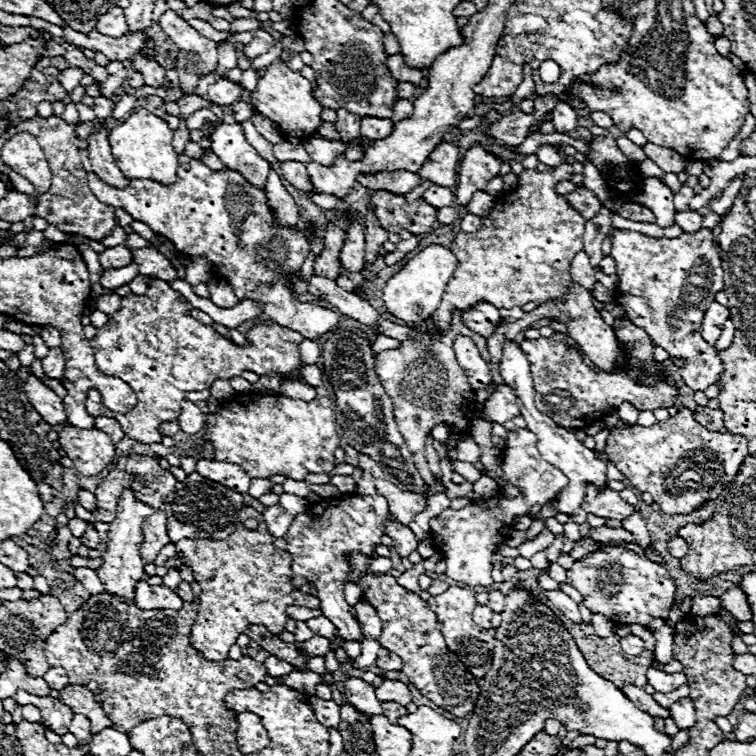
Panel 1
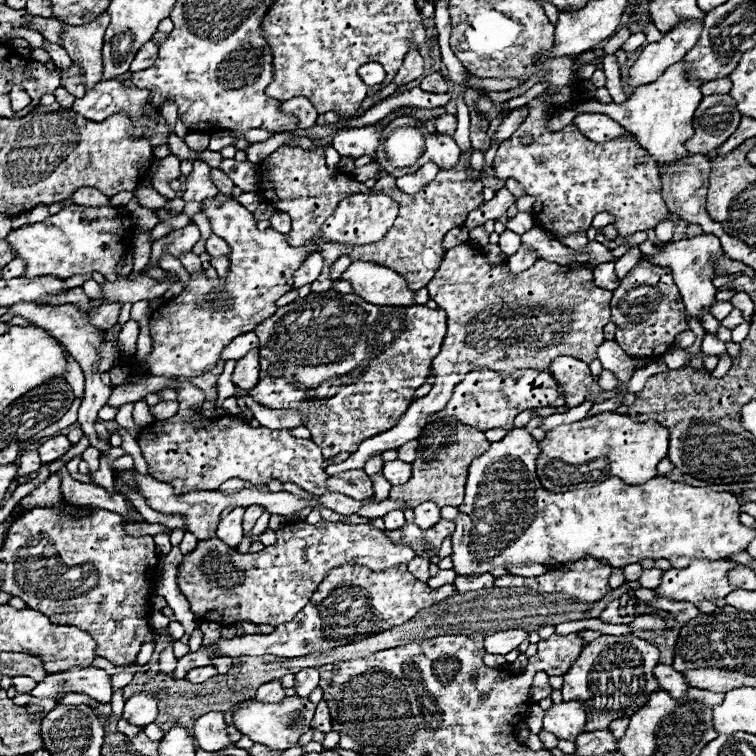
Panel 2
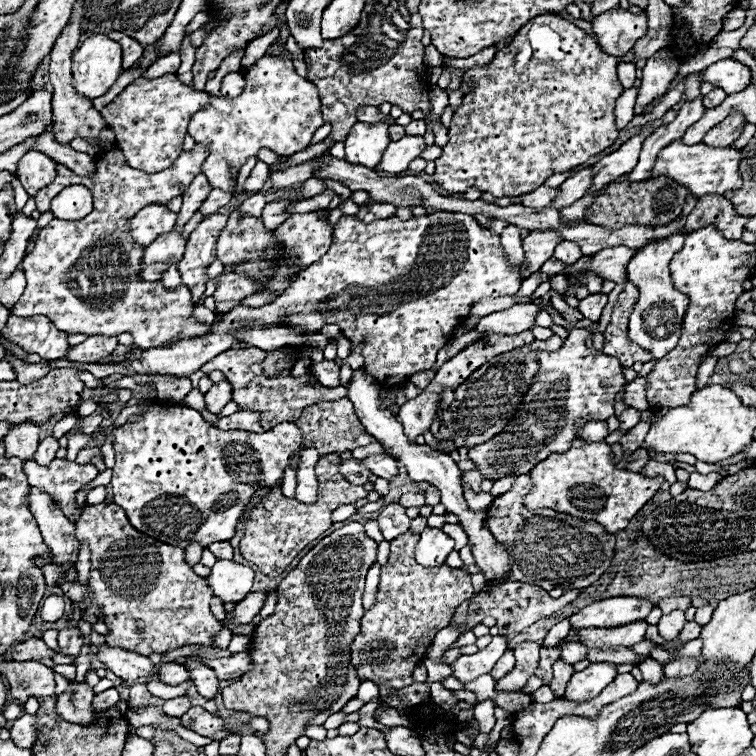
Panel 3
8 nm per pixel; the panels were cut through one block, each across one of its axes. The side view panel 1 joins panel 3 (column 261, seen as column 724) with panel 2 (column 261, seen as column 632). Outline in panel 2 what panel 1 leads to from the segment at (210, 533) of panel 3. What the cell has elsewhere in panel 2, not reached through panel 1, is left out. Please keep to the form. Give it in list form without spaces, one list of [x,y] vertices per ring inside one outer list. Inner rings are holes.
[[[178,382],[176,392],[176,402],[180,404],[178,412],[168,420],[158,420],[144,426],[140,430],[140,436],[136,438],[148,462],[150,476],[160,482],[168,482],[174,488],[174,494],[218,490],[218,486],[230,478],[240,478],[256,486],[266,486],[270,480],[294,482],[314,496],[322,496],[326,492],[326,460],[312,440],[296,438],[288,428],[252,428],[246,420],[240,420],[234,414],[218,416],[206,426],[196,428],[194,422],[200,418],[200,412],[196,412],[196,408],[202,406],[204,392],[190,382]]]

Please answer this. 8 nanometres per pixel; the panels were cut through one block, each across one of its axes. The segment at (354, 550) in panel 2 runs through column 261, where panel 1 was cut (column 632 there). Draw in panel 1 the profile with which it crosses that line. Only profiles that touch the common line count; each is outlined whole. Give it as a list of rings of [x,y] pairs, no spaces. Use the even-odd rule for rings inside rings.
[[[602,546],[600,550],[590,552],[568,572],[568,584],[584,596],[586,608],[616,624],[646,626],[654,618],[668,620],[676,594],[676,584],[664,566],[658,566],[656,562],[622,546]]]

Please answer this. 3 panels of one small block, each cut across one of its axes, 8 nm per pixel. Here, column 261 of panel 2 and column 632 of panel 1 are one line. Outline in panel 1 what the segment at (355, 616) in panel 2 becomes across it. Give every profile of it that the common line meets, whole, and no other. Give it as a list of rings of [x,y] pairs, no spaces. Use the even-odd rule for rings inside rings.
[[[628,634],[628,636],[620,638],[620,648],[622,648],[626,654],[630,654],[630,656],[638,656],[638,654],[642,654],[642,650],[644,650],[644,640],[638,638],[638,636],[634,636],[634,634]]]

